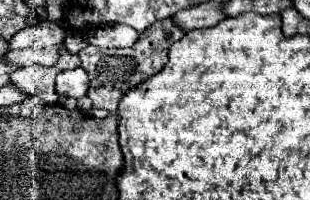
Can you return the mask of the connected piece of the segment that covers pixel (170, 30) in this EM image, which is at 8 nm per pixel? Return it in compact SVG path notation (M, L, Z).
M167 19L167 21L159 21L159 23L151 25L147 31L143 31L139 35L139 41L133 47L127 47L127 49L101 49L95 45L83 47L79 51L79 59L81 59L81 67L91 77L87 95L93 101L93 107L115 113L117 105L125 93L133 91L141 81L145 81L147 77L153 77L155 73L159 73L163 69L163 65L167 63L169 47L175 41L179 41L183 35L185 35L185 31L181 27L177 27L175 21Z

